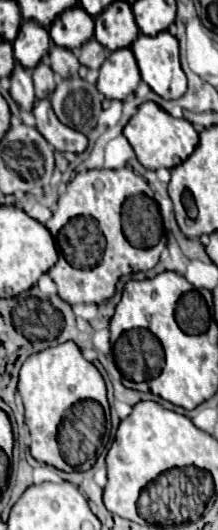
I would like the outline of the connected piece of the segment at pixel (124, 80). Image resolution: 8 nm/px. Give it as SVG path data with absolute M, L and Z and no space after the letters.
M117 49L109 53L109 57L99 69L97 89L107 99L123 101L127 95L131 95L137 89L139 83L141 75L131 49Z

